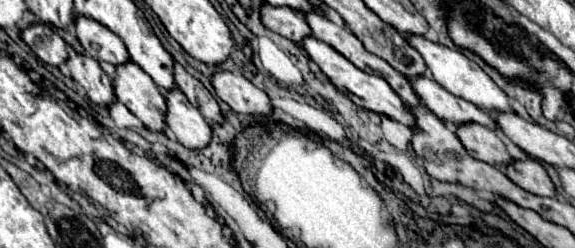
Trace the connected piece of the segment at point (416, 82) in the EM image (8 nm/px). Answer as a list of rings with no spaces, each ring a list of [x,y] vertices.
[[[421,74],[421,76],[405,76],[405,78],[411,84],[413,92],[419,96],[419,100],[441,120],[449,120],[453,124],[479,122],[483,126],[495,128],[495,120],[487,112],[483,112],[481,108],[459,96],[453,96],[443,86],[439,86],[431,76]]]

